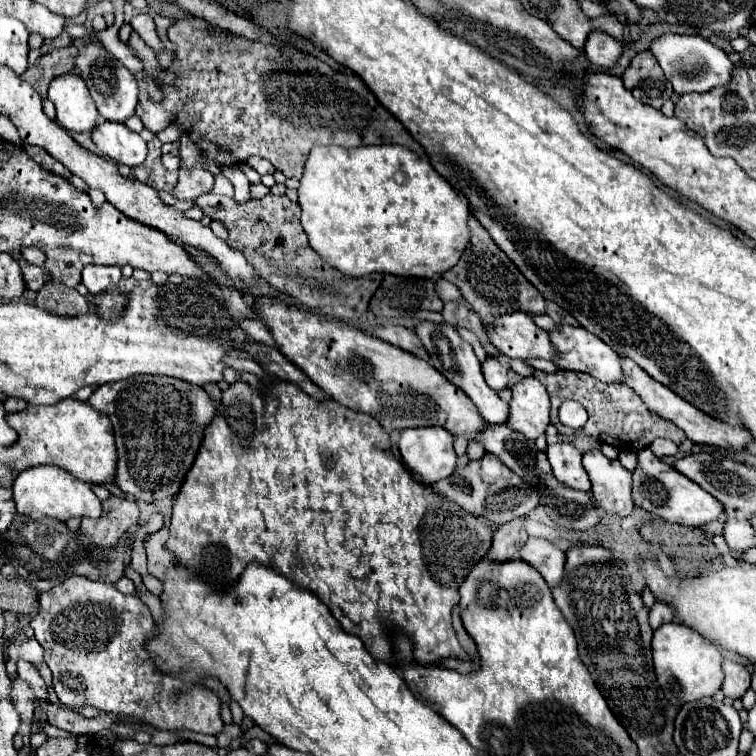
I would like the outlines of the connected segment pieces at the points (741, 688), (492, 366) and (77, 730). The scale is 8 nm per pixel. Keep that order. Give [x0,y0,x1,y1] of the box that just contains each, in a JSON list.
[[723,660,751,700],[483,358,509,390],[43,704,115,734]]

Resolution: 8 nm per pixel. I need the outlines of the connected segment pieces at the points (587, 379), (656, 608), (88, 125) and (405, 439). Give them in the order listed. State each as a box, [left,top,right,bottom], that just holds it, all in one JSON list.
[[533,370,685,452],[649,604,673,630],[47,76,101,136],[399,428,455,484]]

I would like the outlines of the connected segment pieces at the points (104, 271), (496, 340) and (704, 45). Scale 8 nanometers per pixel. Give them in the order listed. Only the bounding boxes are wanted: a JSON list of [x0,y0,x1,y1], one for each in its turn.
[[83,266,121,296],[489,312,559,360],[651,34,733,94]]

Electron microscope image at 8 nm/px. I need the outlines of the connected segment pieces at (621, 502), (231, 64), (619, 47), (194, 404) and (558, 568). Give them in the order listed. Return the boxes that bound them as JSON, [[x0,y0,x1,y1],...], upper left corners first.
[[583,450,633,516],[135,16,425,200],[585,32,623,68],[89,376,217,502],[521,538,565,588]]

